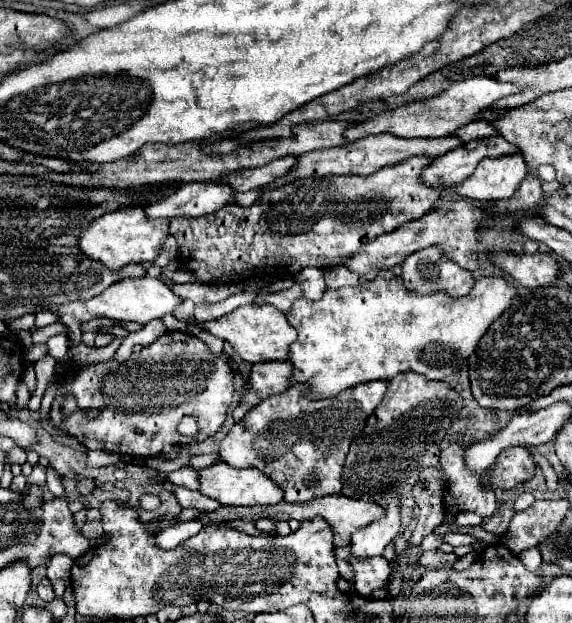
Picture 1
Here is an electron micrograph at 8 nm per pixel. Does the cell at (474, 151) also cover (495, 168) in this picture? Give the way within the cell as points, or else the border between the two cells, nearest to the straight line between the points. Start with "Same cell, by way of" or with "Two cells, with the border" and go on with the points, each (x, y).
Two cells, with the border (453, 189), (462, 181), (468, 179), (468, 177), (471, 177), (480, 161), (483, 161), (485, 158), (496, 158), (519, 152)

